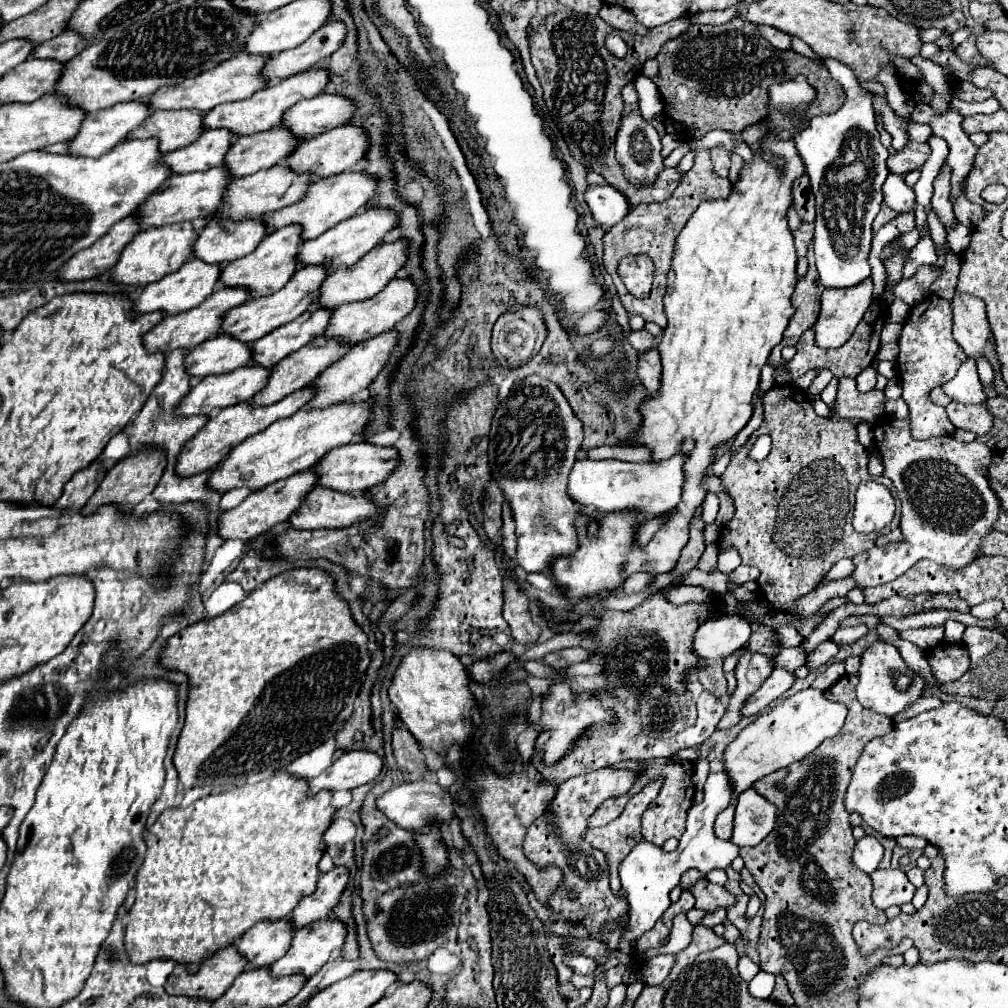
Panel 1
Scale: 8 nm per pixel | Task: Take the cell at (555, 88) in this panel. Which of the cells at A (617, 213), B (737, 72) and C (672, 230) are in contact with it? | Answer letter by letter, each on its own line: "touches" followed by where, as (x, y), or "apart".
A: touches (622, 193)
B: touches (671, 39)
C: touches (658, 201)

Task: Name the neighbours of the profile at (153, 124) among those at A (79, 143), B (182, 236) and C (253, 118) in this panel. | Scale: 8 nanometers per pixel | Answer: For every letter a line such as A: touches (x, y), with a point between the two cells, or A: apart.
A: touches (138, 126)
B: apart
C: touches (202, 122)

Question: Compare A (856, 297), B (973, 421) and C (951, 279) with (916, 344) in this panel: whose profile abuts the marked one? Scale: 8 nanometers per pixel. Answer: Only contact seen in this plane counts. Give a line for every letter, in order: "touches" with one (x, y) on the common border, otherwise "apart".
A: apart
B: touches (949, 419)
C: touches (940, 295)

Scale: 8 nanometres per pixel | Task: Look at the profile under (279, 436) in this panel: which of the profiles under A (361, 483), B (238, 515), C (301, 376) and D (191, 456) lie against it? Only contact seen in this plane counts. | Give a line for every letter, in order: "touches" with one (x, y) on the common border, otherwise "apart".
A: touches (329, 451)
B: touches (282, 478)
C: apart
D: touches (256, 434)

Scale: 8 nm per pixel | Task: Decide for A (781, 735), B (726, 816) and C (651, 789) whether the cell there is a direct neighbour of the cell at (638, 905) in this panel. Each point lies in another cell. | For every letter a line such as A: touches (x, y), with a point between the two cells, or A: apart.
A: touches (730, 783)
B: touches (714, 822)
C: touches (622, 860)

